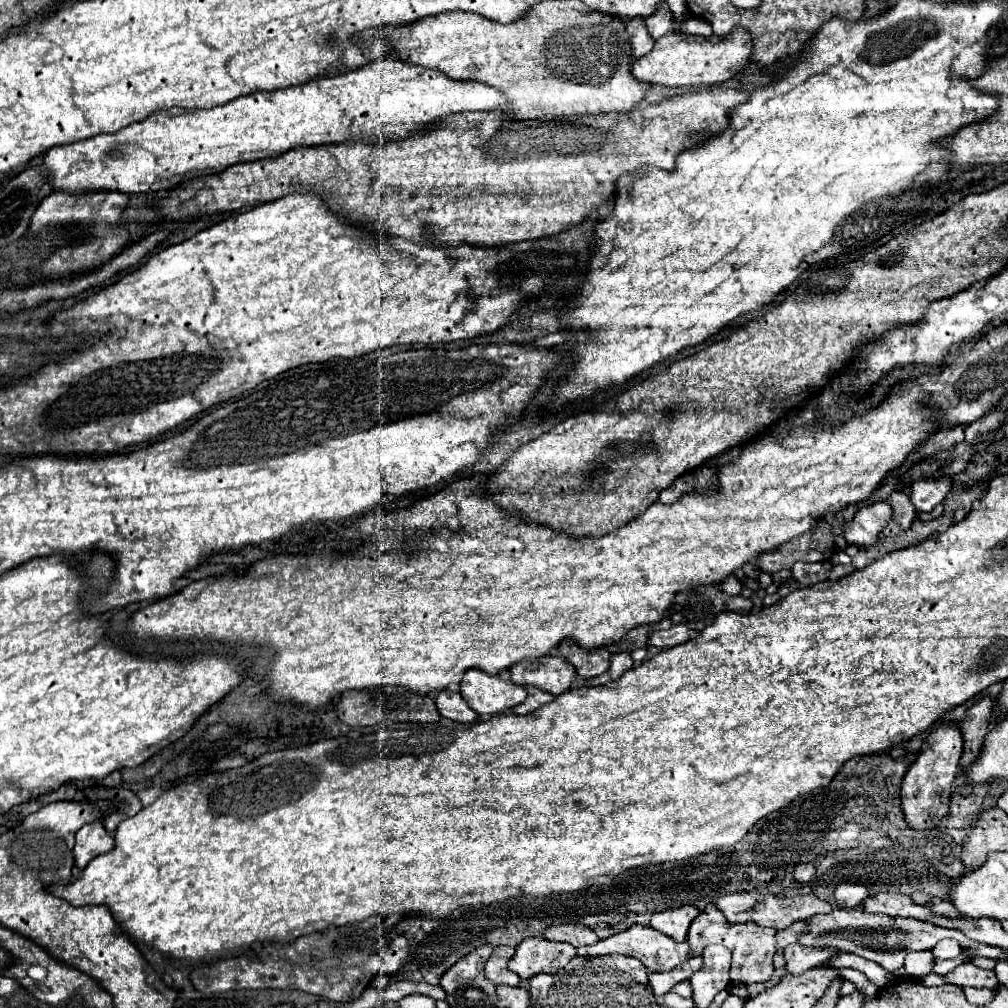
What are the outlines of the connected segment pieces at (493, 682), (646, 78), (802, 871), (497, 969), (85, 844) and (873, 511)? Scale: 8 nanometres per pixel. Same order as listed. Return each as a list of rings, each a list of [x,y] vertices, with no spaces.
[[[469,670],[461,680],[461,696],[479,716],[493,716],[523,704],[527,690],[511,684],[503,676],[489,676],[481,670]]]
[[[669,32],[661,36],[653,50],[631,66],[631,74],[639,82],[661,86],[717,86],[731,80],[745,64],[749,64],[751,40],[747,32],[733,32],[733,36],[689,36],[681,32]]]
[[[799,864],[795,868],[795,880],[801,882],[801,884],[809,882],[813,878],[813,874],[815,874],[815,866],[813,864]]]
[[[501,946],[501,948],[495,948],[489,962],[485,964],[485,976],[495,984],[507,984],[507,986],[519,986],[521,984],[521,978],[517,978],[515,972],[511,972],[507,968],[507,962],[511,960],[511,956],[515,954],[515,948],[507,948],[507,946]]]
[[[101,820],[87,824],[81,830],[77,830],[77,834],[75,834],[75,846],[73,846],[75,864],[79,868],[83,868],[89,860],[93,860],[95,856],[99,856],[111,848],[113,848],[113,838],[107,834]]]
[[[887,502],[865,506],[857,510],[853,520],[843,526],[843,536],[849,544],[871,546],[889,520],[891,520],[891,506]]]

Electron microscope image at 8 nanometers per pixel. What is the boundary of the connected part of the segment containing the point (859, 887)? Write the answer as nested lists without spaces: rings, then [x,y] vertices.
[[[843,880],[835,888],[835,900],[839,908],[855,908],[867,898],[867,888],[863,884],[853,884],[849,880]]]

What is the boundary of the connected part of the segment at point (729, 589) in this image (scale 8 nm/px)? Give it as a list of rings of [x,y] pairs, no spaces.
[[[729,576],[729,578],[725,578],[723,582],[721,582],[721,590],[723,592],[727,592],[727,594],[731,594],[731,596],[737,596],[739,592],[741,592],[741,582],[735,578],[735,576]]]

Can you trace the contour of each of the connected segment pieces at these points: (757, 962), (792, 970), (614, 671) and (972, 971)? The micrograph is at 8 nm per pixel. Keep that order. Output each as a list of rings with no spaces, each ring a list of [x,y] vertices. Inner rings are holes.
[[[709,904],[697,920],[693,920],[687,932],[687,944],[691,946],[691,956],[699,956],[709,944],[723,944],[733,952],[731,960],[731,982],[735,984],[753,984],[767,982],[773,976],[773,956],[775,956],[775,930],[757,928],[757,924],[729,924],[713,904]]]
[[[789,944],[783,950],[785,956],[785,972],[787,974],[803,974],[815,966],[823,966],[829,956],[837,952],[829,952],[829,948],[801,948],[801,944]]]
[[[617,652],[617,654],[611,656],[611,666],[609,666],[607,676],[609,676],[611,680],[615,680],[615,678],[623,676],[631,666],[633,666],[631,654],[629,654],[629,652]]]
[[[971,962],[958,965],[952,972],[943,977],[943,981],[960,987],[976,988],[993,988],[999,984],[993,970],[977,968]]]

